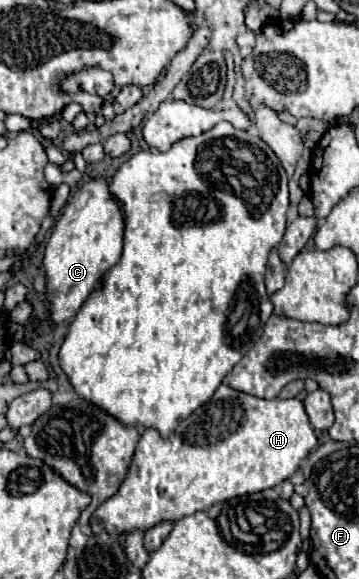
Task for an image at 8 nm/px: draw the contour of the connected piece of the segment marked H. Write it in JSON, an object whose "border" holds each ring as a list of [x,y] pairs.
{"border":[[[220,384],[204,406],[182,420],[168,440],[152,428],[146,428],[142,434],[144,436],[140,436],[132,464],[118,492],[104,500],[92,514],[92,522],[98,522],[108,534],[128,534],[134,530],[146,532],[158,522],[178,522],[184,516],[190,516],[198,510],[208,510],[210,506],[226,502],[234,496],[274,488],[290,478],[308,452],[318,444],[304,412],[304,404],[298,398],[264,400],[238,392],[226,384]]]}

